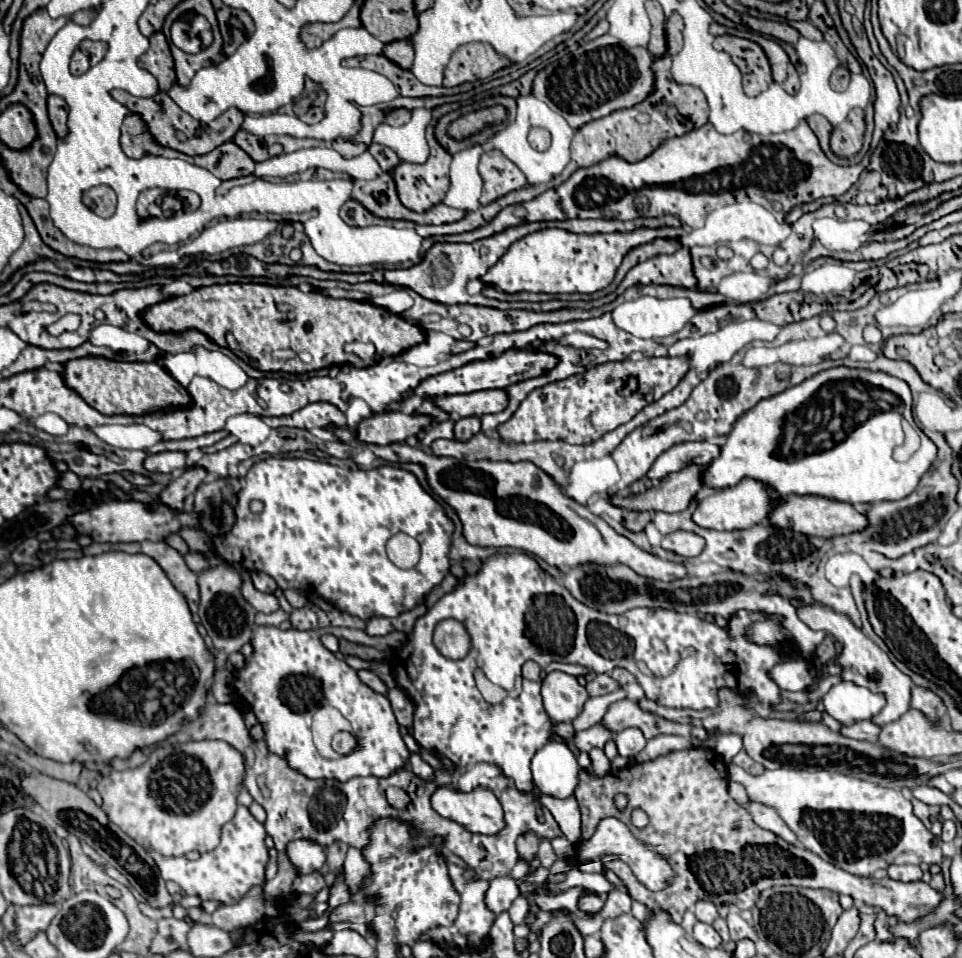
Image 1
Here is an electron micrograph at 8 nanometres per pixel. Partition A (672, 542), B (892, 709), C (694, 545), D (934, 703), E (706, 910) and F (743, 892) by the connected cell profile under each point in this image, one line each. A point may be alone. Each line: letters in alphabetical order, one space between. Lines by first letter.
A C
B
D
E
F

